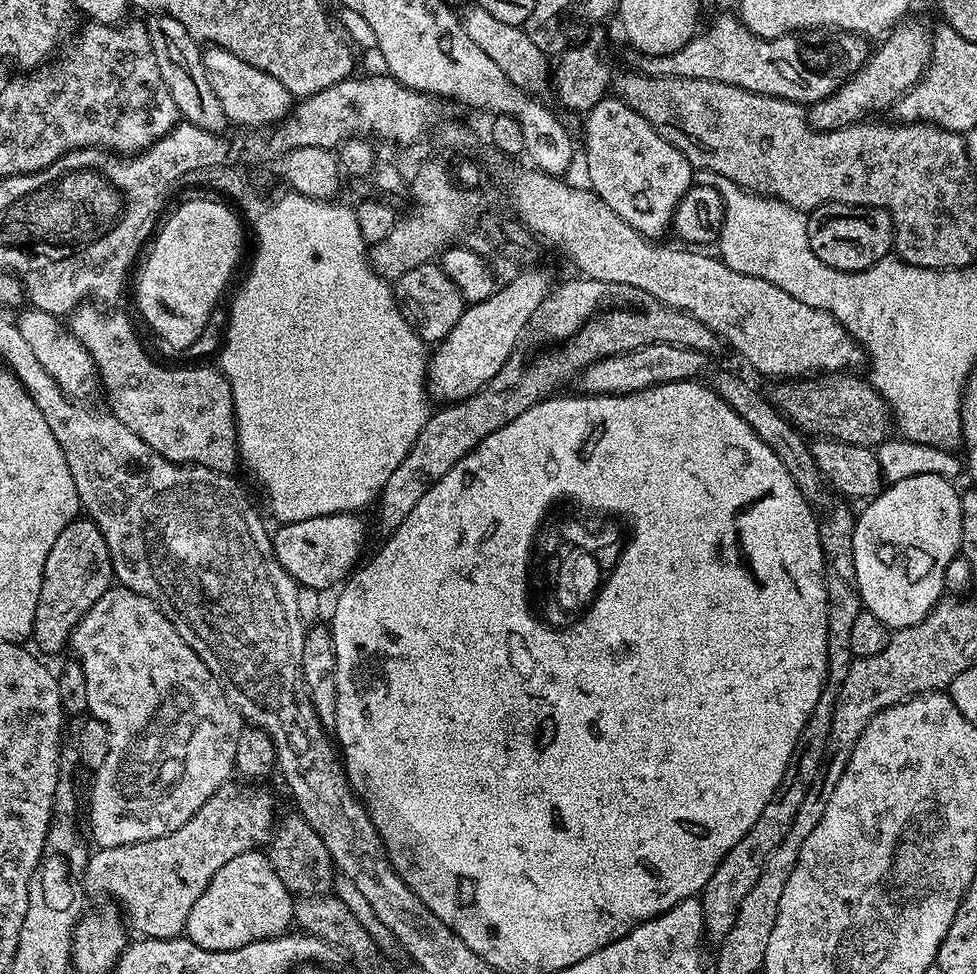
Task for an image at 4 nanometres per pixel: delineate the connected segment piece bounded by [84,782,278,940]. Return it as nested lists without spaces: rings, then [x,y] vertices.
[[[229,782],[223,784],[186,822],[186,826],[178,826],[168,836],[143,840],[137,844],[123,844],[113,848],[96,848],[88,857],[88,865],[84,871],[84,887],[89,893],[109,892],[111,899],[122,906],[123,915],[133,929],[137,928],[144,938],[162,938],[169,940],[181,935],[188,927],[190,910],[194,910],[194,902],[202,898],[202,890],[210,886],[210,878],[230,862],[230,858],[238,858],[238,854],[260,850],[272,839],[274,825],[277,823],[276,800],[268,792],[255,792],[255,787],[243,783]]]

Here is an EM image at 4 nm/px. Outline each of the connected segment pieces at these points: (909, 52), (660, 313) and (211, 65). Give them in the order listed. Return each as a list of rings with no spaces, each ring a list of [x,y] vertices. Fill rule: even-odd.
[[[911,18],[897,24],[883,41],[885,44],[869,55],[867,64],[862,65],[856,75],[851,76],[834,94],[816,104],[807,105],[808,120],[812,127],[820,132],[838,130],[861,123],[871,117],[868,115],[872,111],[880,112],[883,108],[891,109],[895,106],[927,72],[928,63],[932,61],[933,35],[931,27],[928,29]]]
[[[575,278],[568,280],[561,288],[553,287],[547,298],[534,310],[534,314],[528,320],[524,328],[524,334],[516,344],[516,348],[506,358],[502,370],[490,378],[472,396],[467,396],[465,400],[445,403],[443,406],[431,413],[422,426],[418,438],[414,438],[414,446],[402,458],[402,466],[386,478],[386,486],[380,491],[378,499],[375,501],[376,508],[376,528],[381,532],[381,537],[387,538],[406,522],[410,515],[410,510],[418,506],[422,499],[422,494],[442,478],[449,470],[459,462],[474,446],[486,439],[494,430],[502,430],[506,422],[514,422],[518,414],[526,414],[530,406],[534,406],[539,400],[549,399],[557,391],[556,388],[567,376],[583,373],[586,366],[590,366],[595,360],[601,360],[607,356],[617,356],[630,350],[638,350],[642,346],[651,344],[669,344],[670,346],[682,346],[690,350],[698,350],[705,354],[712,354],[718,345],[718,338],[706,325],[698,322],[685,312],[679,312],[676,308],[667,308],[665,304],[660,304],[658,298],[646,294],[646,290],[638,290],[634,286],[626,286],[622,282],[602,282],[601,280],[590,280],[587,278]]]
[[[208,46],[203,49],[203,54],[210,90],[218,94],[218,102],[222,102],[222,110],[231,123],[233,120],[240,124],[236,126],[275,126],[288,115],[294,97],[278,78],[270,78],[270,74],[250,66],[250,62],[242,62],[228,50]]]

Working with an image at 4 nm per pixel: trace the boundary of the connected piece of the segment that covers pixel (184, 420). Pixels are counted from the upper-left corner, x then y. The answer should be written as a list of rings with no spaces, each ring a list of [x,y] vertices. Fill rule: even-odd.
[[[81,306],[71,313],[70,331],[72,336],[88,351],[96,364],[96,375],[102,385],[102,392],[108,395],[111,415],[117,416],[142,442],[146,442],[162,458],[175,464],[197,464],[215,472],[235,473],[238,468],[236,450],[236,415],[232,405],[232,391],[228,379],[219,367],[212,368],[163,368],[148,357],[140,345],[132,324],[120,312],[103,316],[96,306]]]

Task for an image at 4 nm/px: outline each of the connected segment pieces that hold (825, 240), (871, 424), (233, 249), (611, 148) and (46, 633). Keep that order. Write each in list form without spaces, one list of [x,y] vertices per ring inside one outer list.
[[[819,204],[807,213],[810,250],[826,266],[843,272],[861,272],[885,259],[893,251],[892,219],[885,208],[863,208],[857,204]]]
[[[820,374],[815,378],[792,378],[787,382],[777,384],[780,385],[776,388],[775,403],[780,411],[800,429],[801,433],[807,434],[809,437],[839,440],[842,444],[875,449],[889,439],[890,433],[893,431],[891,408],[867,379],[859,380],[856,374]]]
[[[208,199],[212,200],[188,200],[185,204],[178,205],[176,213],[165,224],[163,221],[159,225],[147,249],[148,257],[147,252],[143,257],[145,260],[140,268],[140,277],[136,280],[136,304],[140,307],[145,322],[170,347],[180,350],[187,350],[213,319],[212,311],[215,310],[216,303],[219,302],[220,295],[240,260],[240,243],[244,240],[240,220],[228,209],[231,207],[219,199]]]
[[[605,98],[598,102],[583,117],[584,120],[584,148],[588,153],[584,156],[584,164],[588,167],[588,180],[591,191],[622,218],[641,236],[660,238],[665,231],[669,231],[672,215],[676,204],[686,194],[686,190],[694,183],[694,169],[682,153],[673,144],[666,142],[652,129],[650,122],[642,118],[630,106],[626,106],[619,98]]]
[[[72,520],[66,530],[58,534],[54,546],[50,546],[50,554],[46,554],[42,590],[38,590],[38,606],[32,623],[31,639],[36,640],[35,647],[41,653],[60,652],[66,648],[80,619],[88,615],[90,606],[94,606],[113,584],[112,559],[102,530],[98,530],[93,520]]]

